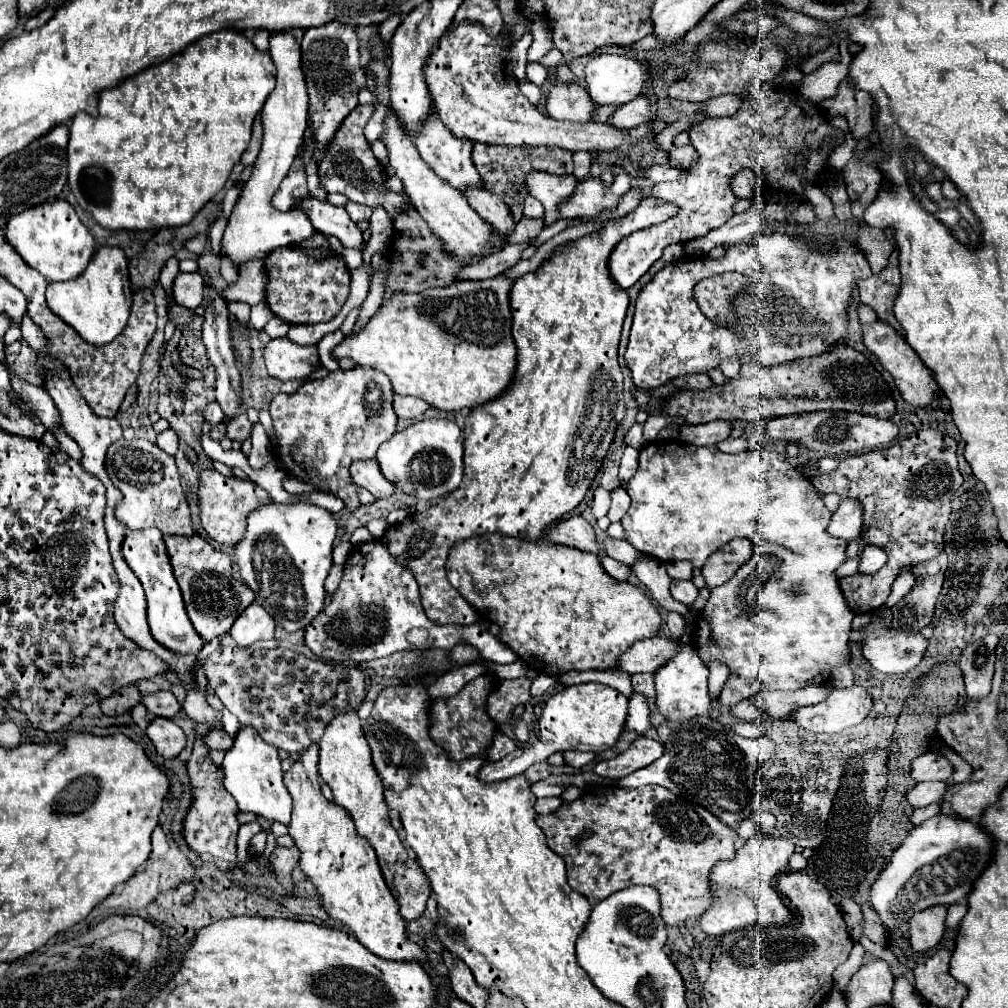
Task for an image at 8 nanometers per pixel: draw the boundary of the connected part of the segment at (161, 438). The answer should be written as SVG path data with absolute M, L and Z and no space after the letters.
M168 428L166 432L158 434L156 444L158 444L158 448L162 448L166 454L174 456L174 454L176 454L176 450L178 450L178 434L176 434L174 430L170 430L170 428Z

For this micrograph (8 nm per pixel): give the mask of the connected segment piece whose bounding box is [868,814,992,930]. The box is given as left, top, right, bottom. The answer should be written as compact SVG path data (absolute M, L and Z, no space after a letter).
M938 814L930 820L926 820L924 824L916 826L906 836L906 840L894 850L890 862L886 864L886 868L882 870L878 880L872 884L868 900L874 908L874 912L880 916L882 926L886 930L894 930L894 928L904 926L912 914L916 914L924 908L930 908L936 904L950 906L954 902L962 902L964 896L972 890L972 884L978 878L978 874L990 864L990 860L992 860L992 838L990 838L990 834L986 834L976 822L966 822L964 818Z

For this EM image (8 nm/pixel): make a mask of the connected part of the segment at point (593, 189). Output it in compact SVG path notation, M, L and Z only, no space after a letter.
M618 174L614 184L606 188L598 178L580 180L574 188L574 194L560 204L558 212L562 218L582 218L582 216L596 216L600 210L616 208L620 196L630 188L630 176Z

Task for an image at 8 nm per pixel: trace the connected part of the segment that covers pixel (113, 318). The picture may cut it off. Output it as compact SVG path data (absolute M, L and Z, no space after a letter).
M100 246L78 278L68 282L50 282L46 288L46 300L50 310L70 324L86 342L102 346L114 340L124 330L132 306L128 260L122 248Z

